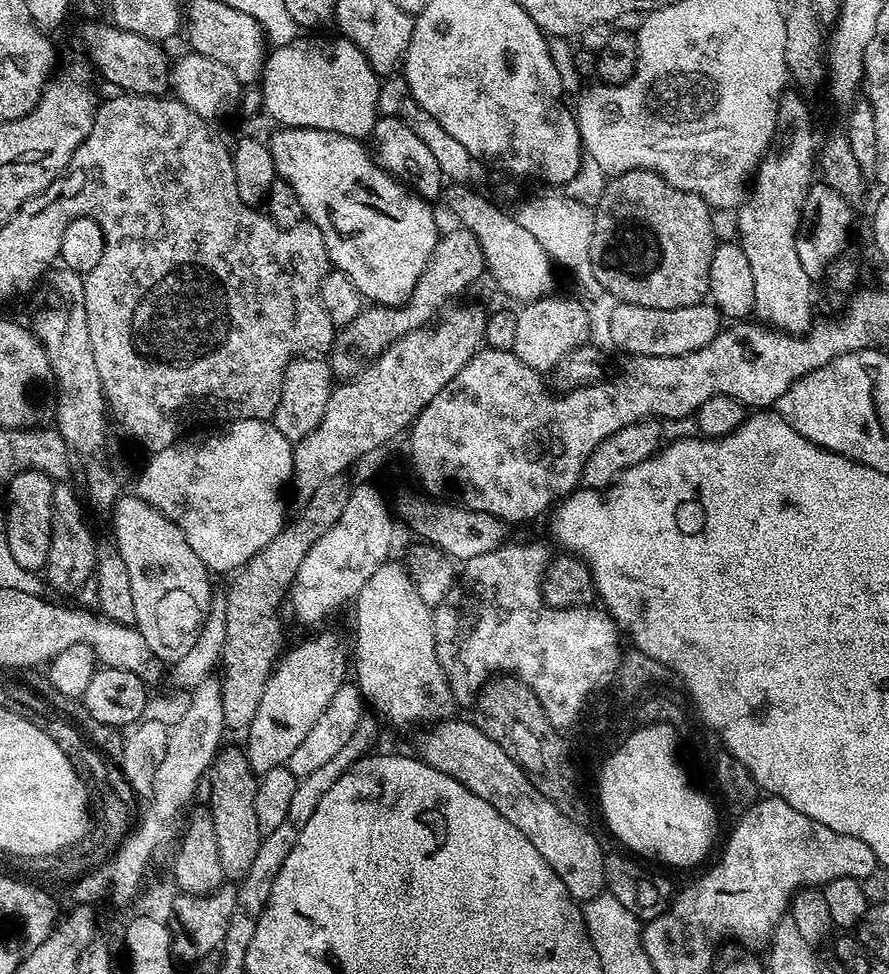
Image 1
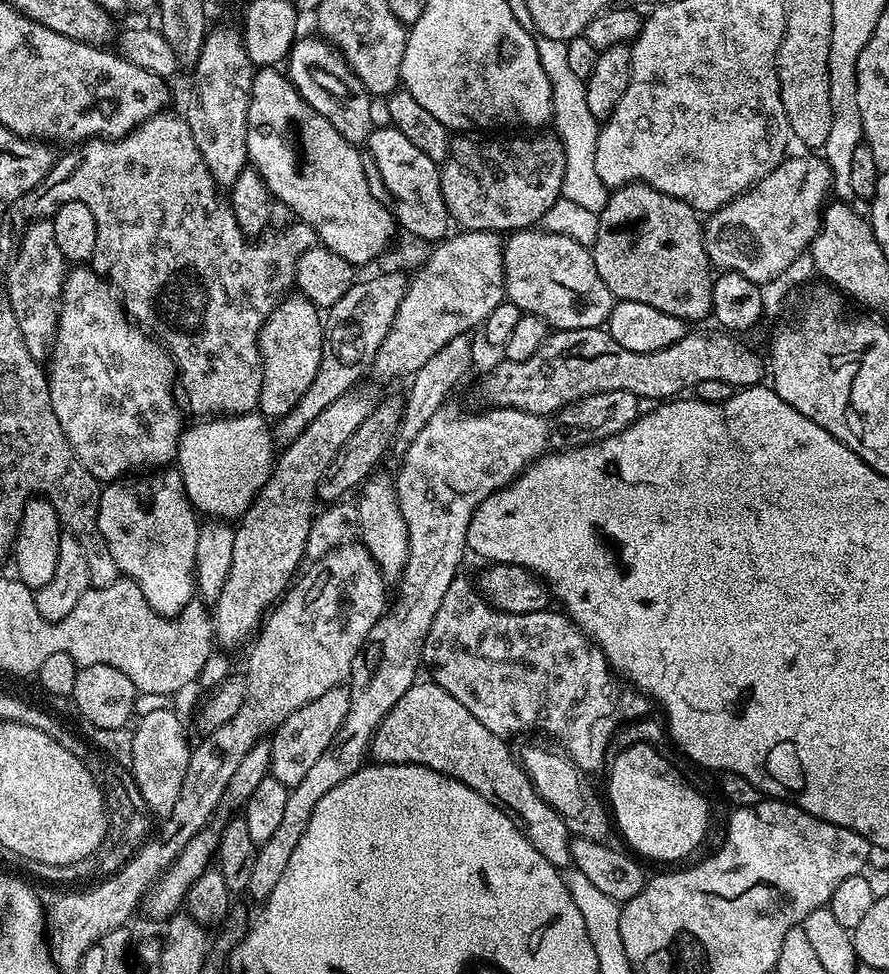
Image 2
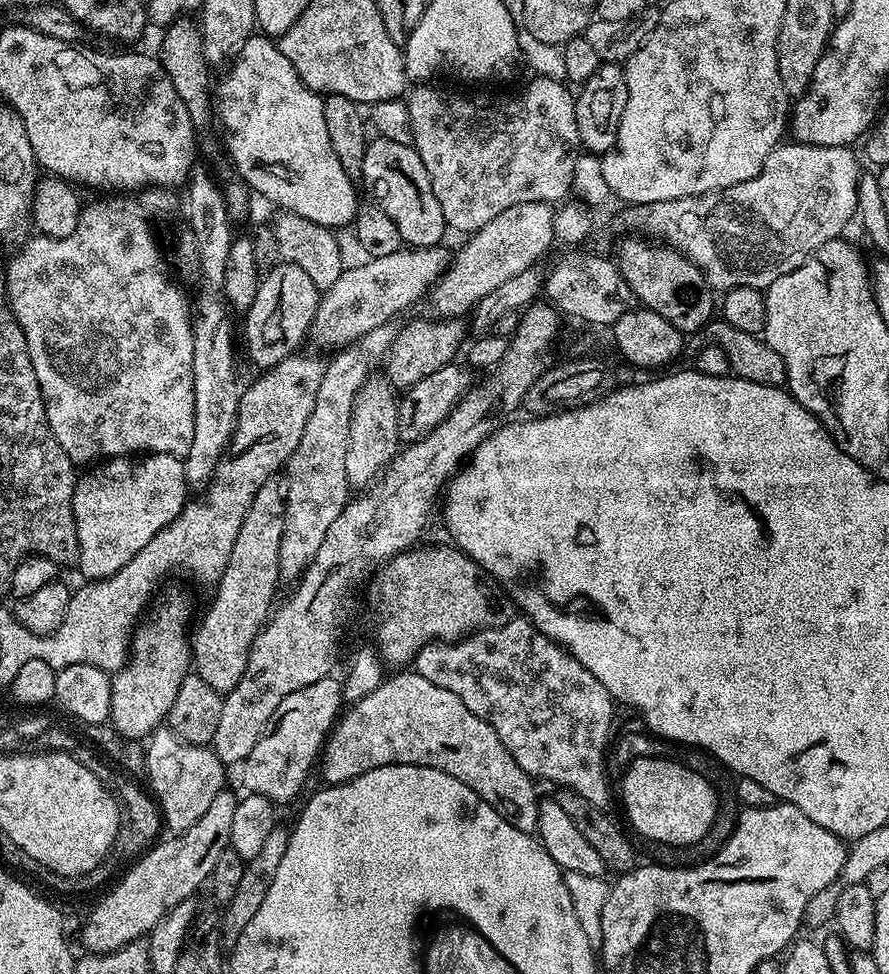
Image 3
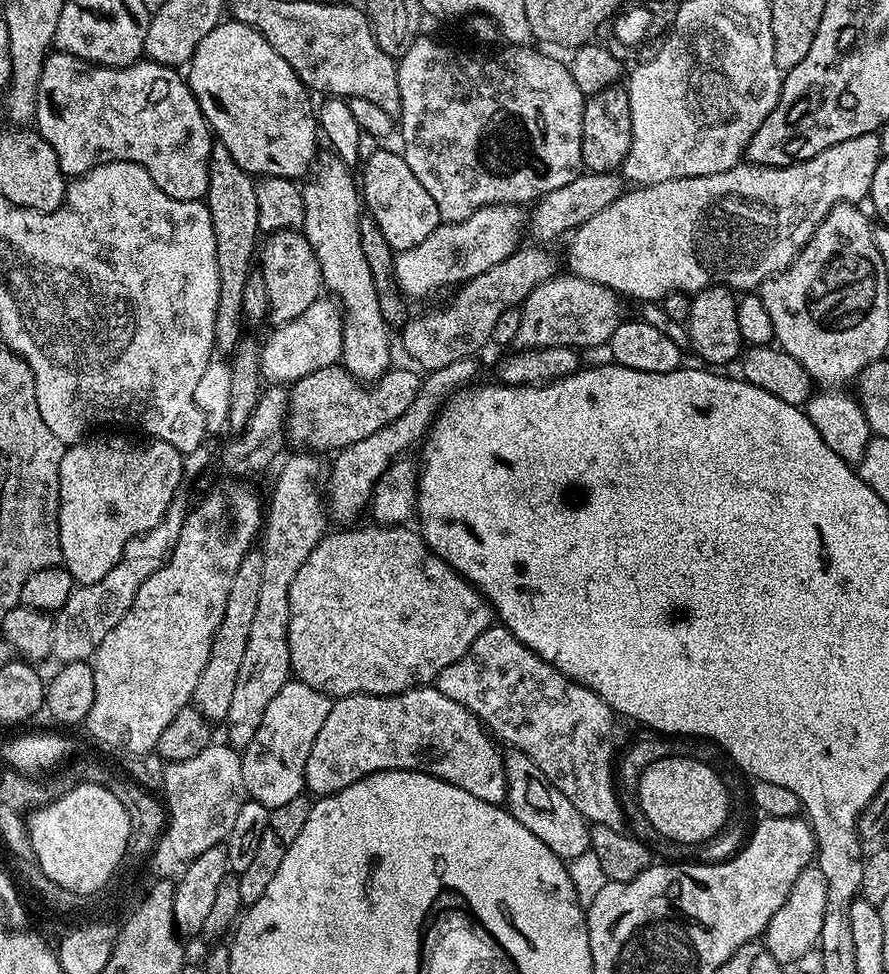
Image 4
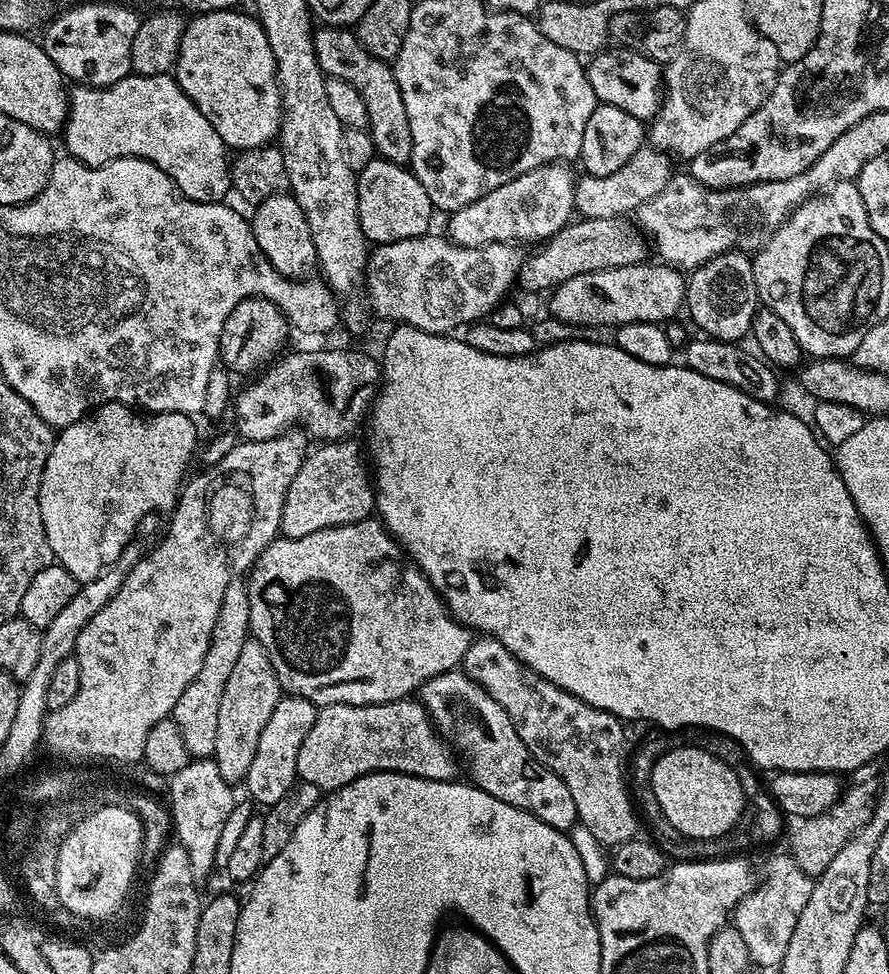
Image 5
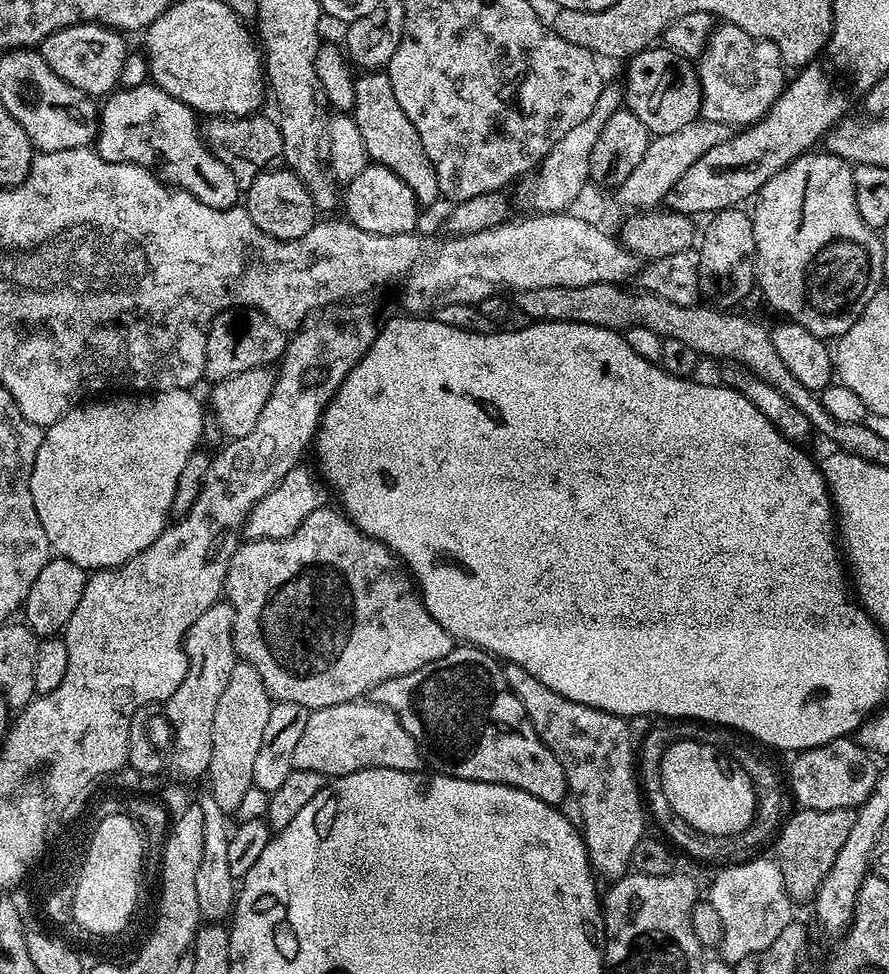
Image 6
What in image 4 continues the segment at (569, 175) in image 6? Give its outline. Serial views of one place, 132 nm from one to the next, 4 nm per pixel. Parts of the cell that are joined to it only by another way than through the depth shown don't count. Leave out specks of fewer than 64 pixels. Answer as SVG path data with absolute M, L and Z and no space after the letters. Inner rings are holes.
M491 204L474 210L465 220L453 224L441 222L426 242L418 242L418 246L395 257L396 285L405 297L426 296L446 284L454 286L472 280L490 270L490 266L498 266L498 262L521 247L520 231L526 228L523 211L518 204Z

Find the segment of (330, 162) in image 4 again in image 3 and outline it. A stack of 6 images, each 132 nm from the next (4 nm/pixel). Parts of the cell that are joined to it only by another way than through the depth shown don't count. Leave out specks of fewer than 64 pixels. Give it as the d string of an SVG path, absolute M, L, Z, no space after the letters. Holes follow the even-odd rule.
M386 378L368 379L356 395L350 418L350 442L346 442L346 478L349 489L367 489L398 453L402 441L398 430L398 403L393 386Z

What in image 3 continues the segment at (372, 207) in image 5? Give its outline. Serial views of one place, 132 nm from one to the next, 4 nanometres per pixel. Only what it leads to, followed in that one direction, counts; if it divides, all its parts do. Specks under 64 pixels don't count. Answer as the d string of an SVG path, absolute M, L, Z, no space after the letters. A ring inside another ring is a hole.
M383 138L368 142L362 162L362 184L368 187L371 199L386 214L394 226L398 226L401 241L410 248L434 248L441 243L446 233L442 206L434 198L434 186L430 186L430 174L422 166L422 158L412 144L390 142Z

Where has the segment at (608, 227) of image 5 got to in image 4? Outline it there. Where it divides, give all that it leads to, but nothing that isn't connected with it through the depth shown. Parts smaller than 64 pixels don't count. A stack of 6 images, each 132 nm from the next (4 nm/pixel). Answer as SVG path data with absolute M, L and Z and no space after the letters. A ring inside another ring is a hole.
M532 247L536 248L517 248L502 262L498 262L498 266L490 266L490 270L461 283L455 289L456 297L449 304L444 304L425 316L413 315L402 328L404 348L413 360L411 363L421 364L416 366L424 370L441 368L467 356L475 357L476 352L489 347L494 322L498 322L499 316L511 308L520 308L537 284L557 275L556 260L544 249L547 247Z

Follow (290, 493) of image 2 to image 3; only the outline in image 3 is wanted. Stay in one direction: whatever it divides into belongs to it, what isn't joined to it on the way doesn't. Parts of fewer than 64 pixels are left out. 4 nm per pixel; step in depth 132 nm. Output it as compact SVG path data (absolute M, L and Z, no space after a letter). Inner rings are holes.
M269 482L258 490L246 514L246 522L242 522L234 550L230 550L230 562L226 562L225 572L214 584L216 593L212 596L212 605L205 610L200 629L197 632L195 629L190 640L195 675L210 682L210 686L221 694L227 694L238 686L238 682L242 682L252 644L270 619L276 584L281 583L280 543L283 529L284 488L276 482Z

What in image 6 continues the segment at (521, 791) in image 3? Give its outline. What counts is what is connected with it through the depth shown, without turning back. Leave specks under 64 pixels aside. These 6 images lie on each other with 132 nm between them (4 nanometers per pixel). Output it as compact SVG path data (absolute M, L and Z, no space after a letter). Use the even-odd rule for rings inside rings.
M359 699L309 711L306 731L294 749L292 766L298 770L318 770L325 778L335 778L367 768L419 772L422 757L420 745L406 734L406 726L389 708Z

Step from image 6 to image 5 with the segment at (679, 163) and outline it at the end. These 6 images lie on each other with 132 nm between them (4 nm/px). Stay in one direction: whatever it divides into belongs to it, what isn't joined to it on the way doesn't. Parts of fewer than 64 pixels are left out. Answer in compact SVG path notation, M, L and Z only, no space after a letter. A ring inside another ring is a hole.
M655 146L640 148L614 174L605 176L581 175L576 181L576 207L575 211L583 219L590 218L624 218L635 213L644 203L650 202L668 184L674 175L672 164L668 161L669 153Z

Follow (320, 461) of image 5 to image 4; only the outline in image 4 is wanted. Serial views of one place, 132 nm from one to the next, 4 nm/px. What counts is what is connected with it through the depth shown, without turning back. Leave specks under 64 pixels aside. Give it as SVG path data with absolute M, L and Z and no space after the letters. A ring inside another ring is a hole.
M471 356L462 358L458 362L450 362L450 366L433 368L427 373L426 379L421 383L418 394L414 398L412 408L388 427L370 434L370 438L362 438L362 442L354 442L350 446L339 449L335 453L336 461L328 472L328 496L326 492L326 508L336 520L352 522L355 516L365 514L372 499L376 483L382 474L391 466L393 460L407 453L407 448L415 440L423 441L426 433L432 426L434 419L444 406L448 397L457 392L459 388L469 385L476 377L477 361Z

